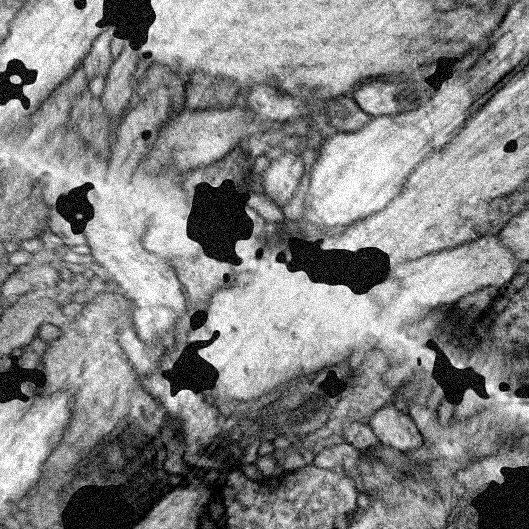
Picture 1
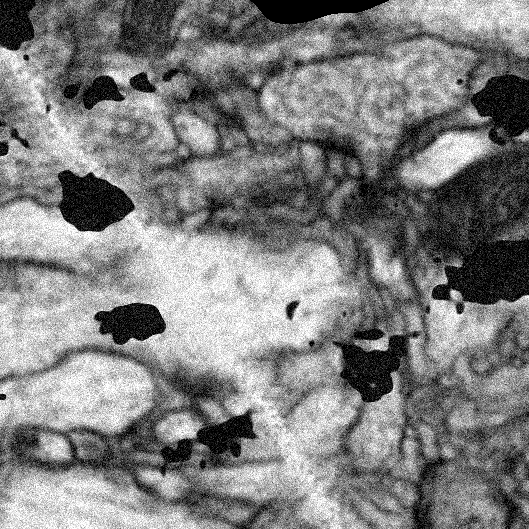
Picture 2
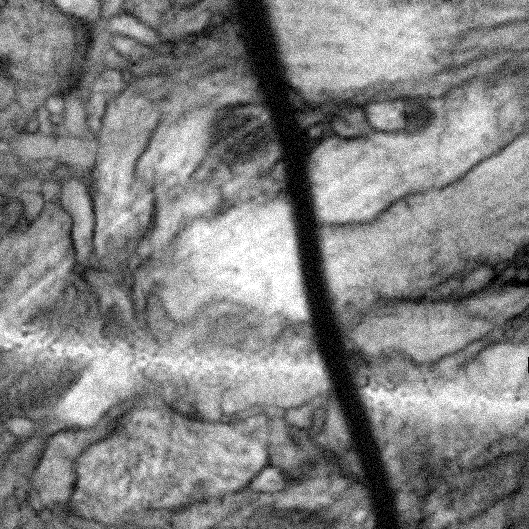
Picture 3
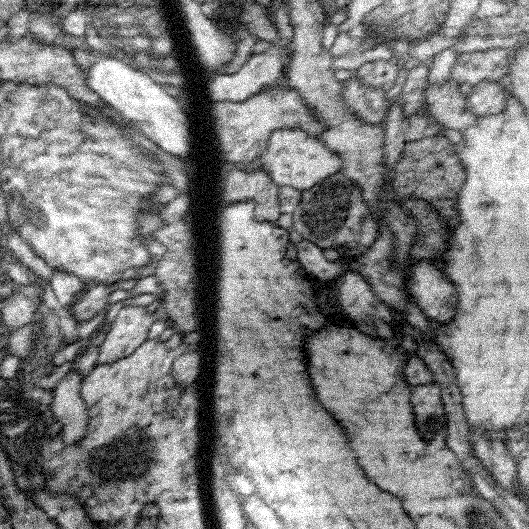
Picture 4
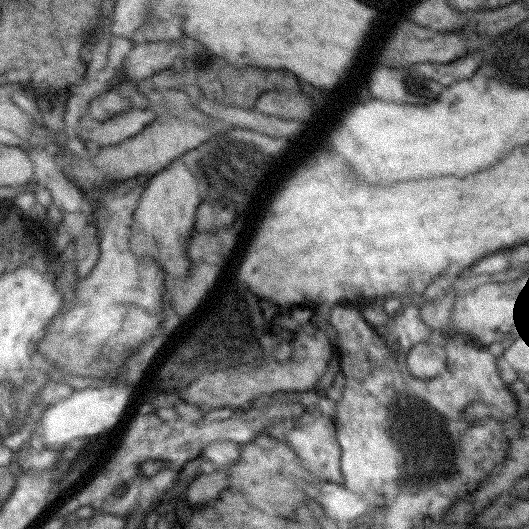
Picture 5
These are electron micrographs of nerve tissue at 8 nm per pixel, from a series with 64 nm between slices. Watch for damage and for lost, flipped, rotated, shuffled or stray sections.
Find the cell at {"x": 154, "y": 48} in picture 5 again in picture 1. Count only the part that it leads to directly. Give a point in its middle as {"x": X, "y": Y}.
{"x": 120, "y": 79}

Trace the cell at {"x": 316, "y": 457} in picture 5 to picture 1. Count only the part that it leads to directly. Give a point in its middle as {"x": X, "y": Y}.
{"x": 391, "y": 425}

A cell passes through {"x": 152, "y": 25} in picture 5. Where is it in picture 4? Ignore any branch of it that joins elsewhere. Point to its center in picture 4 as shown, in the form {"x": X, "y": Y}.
{"x": 487, "y": 99}

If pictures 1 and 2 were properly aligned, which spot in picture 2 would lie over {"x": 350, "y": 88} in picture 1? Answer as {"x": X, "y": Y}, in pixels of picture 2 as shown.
{"x": 73, "y": 465}

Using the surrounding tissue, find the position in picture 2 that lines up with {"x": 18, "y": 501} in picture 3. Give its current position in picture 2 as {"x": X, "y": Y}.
{"x": 527, "y": 66}

